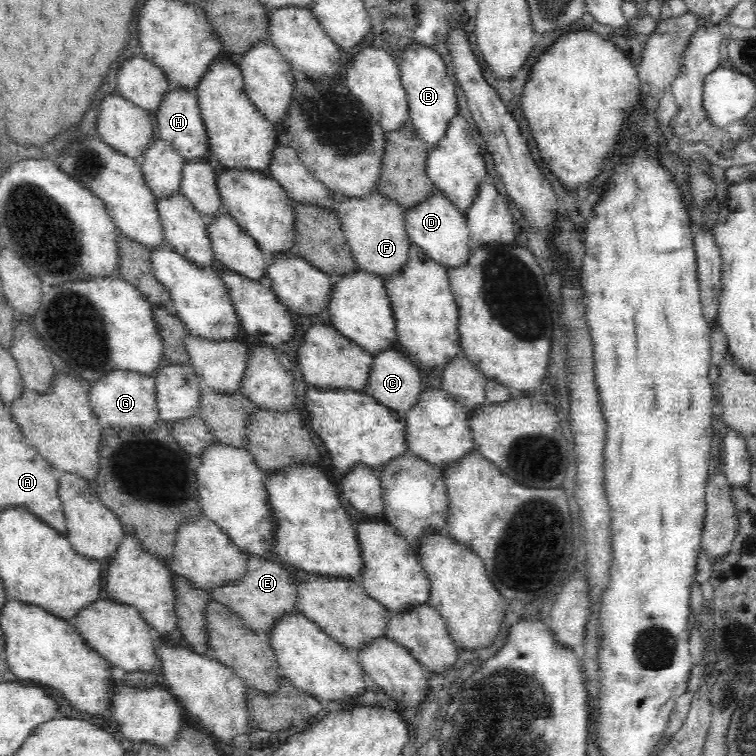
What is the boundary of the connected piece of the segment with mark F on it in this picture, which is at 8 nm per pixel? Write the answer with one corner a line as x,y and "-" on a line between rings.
376,188
361,197
346,197
334,202
334,211
341,222
341,229
347,238
347,246
353,254
357,268
383,278
399,271
407,259
409,236
405,231
403,208

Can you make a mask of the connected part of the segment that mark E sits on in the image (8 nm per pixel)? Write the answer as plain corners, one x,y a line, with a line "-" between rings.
248,555
246,574
237,581
228,581
212,587
207,593
212,601
232,609
258,634
265,635
271,624
286,611
296,611
295,585
285,565
272,556

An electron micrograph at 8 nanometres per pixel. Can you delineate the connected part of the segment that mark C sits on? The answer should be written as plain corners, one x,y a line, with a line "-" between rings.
386,347
379,351
378,354
373,354
372,366
367,376
368,393
384,406
402,415
417,401
422,392
420,375
400,348

